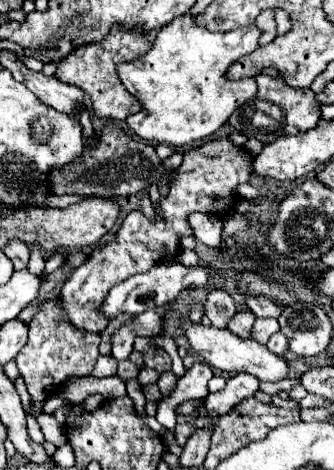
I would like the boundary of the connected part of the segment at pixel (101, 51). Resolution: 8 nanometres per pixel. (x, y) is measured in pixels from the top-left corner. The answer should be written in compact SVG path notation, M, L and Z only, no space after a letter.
M112 28L110 34L104 38L104 42L100 44L88 44L84 48L76 48L68 58L64 58L62 62L58 62L56 68L56 78L60 82L68 82L72 86L78 86L80 90L84 90L90 100L92 100L92 108L94 114L98 118L108 118L108 120L126 120L130 114L136 114L140 104L136 98L128 96L130 92L124 90L116 66L120 62L130 62L136 56L142 56L144 52L148 52L150 48L150 40L140 34L140 32L122 32L120 28Z

